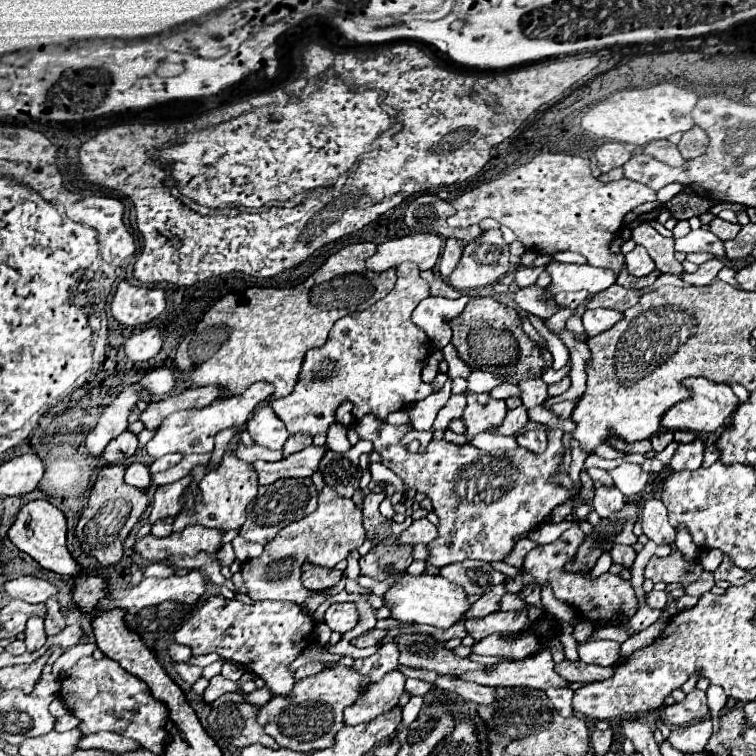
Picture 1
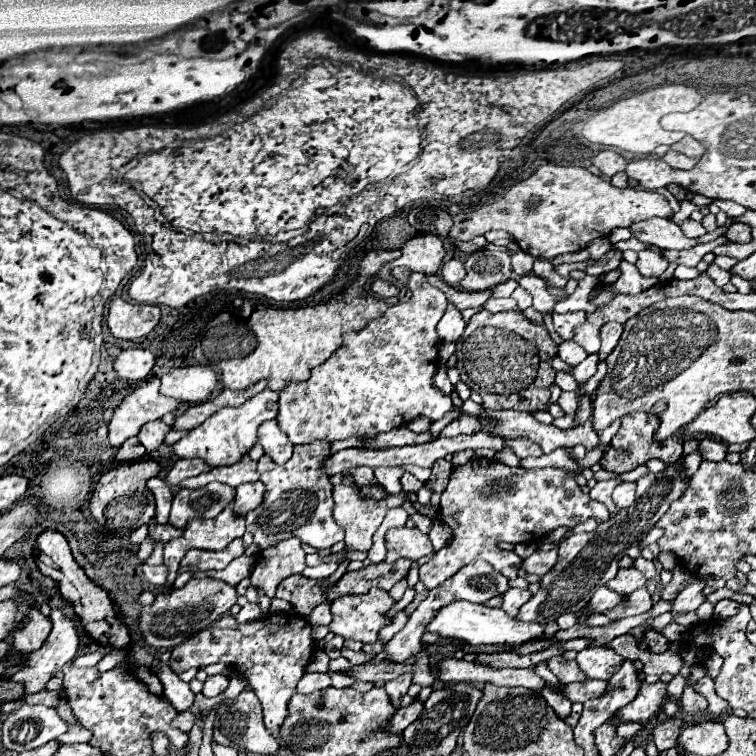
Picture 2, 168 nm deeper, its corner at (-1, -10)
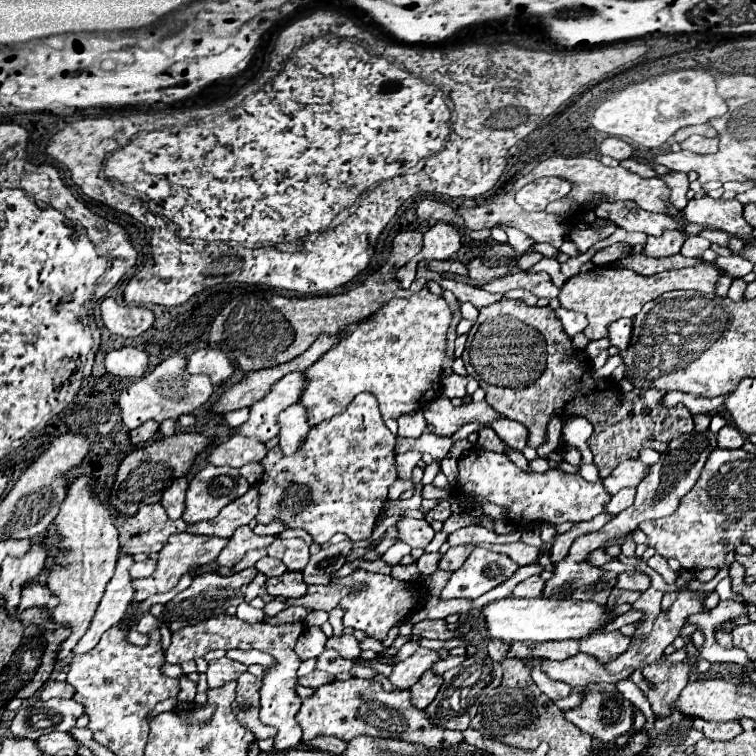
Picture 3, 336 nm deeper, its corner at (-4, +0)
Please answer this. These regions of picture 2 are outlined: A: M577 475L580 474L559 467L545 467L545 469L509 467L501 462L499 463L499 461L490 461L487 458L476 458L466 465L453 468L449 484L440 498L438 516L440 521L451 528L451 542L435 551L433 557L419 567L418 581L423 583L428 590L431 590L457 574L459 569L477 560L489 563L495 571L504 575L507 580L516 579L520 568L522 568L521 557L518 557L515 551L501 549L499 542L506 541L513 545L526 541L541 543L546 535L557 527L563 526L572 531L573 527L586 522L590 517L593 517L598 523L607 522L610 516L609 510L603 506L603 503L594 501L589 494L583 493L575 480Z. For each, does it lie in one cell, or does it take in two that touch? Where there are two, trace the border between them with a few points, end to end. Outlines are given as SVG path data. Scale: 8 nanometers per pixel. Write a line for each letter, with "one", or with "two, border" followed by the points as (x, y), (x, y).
A: one

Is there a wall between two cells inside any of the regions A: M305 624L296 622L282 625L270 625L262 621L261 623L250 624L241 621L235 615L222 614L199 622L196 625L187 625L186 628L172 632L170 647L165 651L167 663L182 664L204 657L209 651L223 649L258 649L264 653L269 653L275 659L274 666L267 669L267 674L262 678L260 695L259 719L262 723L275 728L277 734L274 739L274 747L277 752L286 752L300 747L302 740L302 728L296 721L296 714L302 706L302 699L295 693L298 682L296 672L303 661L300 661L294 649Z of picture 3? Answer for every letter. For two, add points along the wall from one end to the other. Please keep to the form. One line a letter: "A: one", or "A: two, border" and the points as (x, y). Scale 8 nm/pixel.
A: one

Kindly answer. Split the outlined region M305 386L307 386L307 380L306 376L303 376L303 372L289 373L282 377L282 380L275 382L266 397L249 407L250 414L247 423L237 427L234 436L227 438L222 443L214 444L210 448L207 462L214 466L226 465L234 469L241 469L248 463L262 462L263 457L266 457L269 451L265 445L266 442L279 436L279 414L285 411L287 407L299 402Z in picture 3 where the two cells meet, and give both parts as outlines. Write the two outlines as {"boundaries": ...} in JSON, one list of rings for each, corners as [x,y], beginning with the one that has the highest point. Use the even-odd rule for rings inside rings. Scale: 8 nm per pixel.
{"boundaries":[[[[292,372],[282,377],[282,380],[275,382],[266,397],[249,407],[248,421],[237,427],[236,433],[257,437],[264,444],[279,436],[279,414],[299,402],[305,386],[307,380],[303,372]]],[[[235,433],[226,441],[210,448],[207,462],[214,466],[226,465],[241,469],[252,462],[262,462],[269,449],[257,437],[246,437]]]]}

